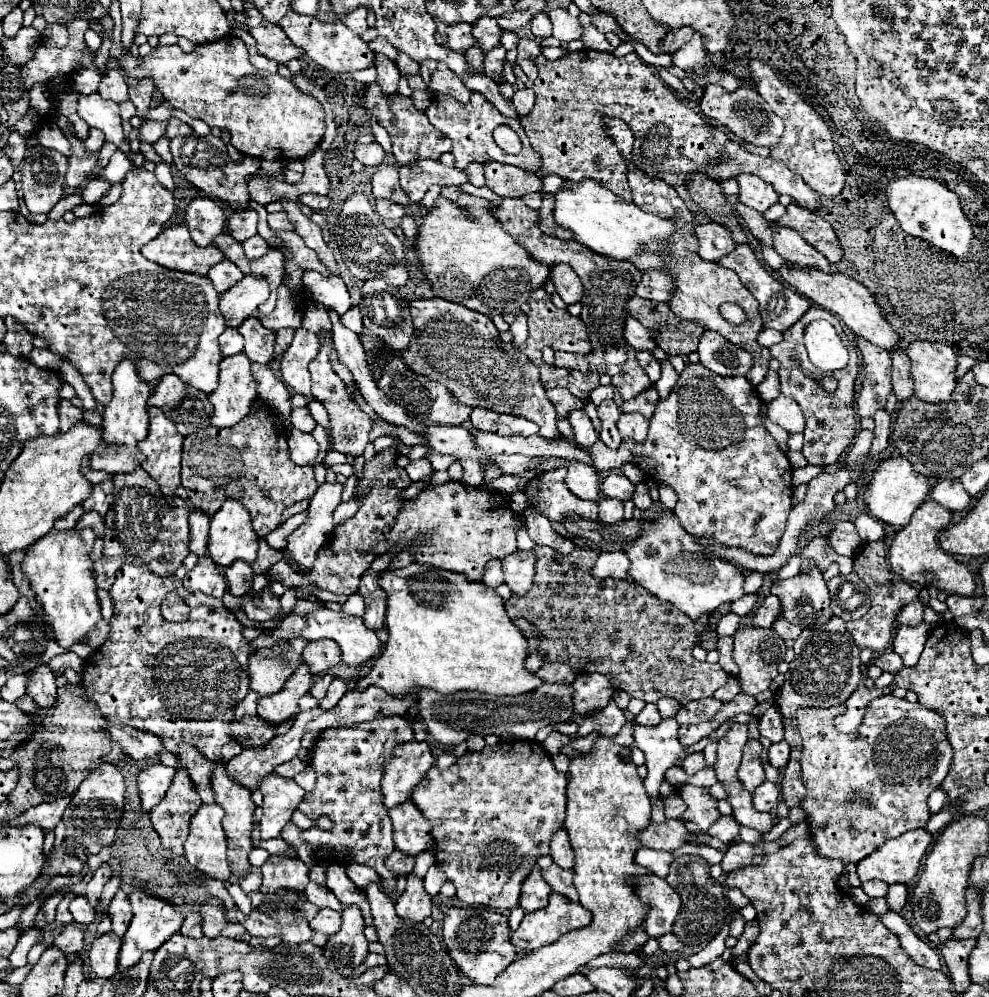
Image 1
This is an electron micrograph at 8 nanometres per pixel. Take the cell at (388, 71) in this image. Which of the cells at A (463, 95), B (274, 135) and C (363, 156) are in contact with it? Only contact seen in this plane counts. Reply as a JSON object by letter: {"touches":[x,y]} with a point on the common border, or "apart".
{"A":"apart","B":"apart","C":"apart"}

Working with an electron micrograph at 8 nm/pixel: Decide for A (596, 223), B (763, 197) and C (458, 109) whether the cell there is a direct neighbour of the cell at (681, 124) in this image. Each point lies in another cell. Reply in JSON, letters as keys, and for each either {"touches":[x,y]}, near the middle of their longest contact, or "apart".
{"A":{"touches":[602,185]},"B":{"touches":[761,178]},"C":{"touches":[530,144]}}

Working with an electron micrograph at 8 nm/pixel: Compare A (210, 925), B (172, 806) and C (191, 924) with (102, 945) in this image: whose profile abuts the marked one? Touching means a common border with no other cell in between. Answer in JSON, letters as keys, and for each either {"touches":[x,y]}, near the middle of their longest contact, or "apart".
{"A":"apart","B":"apart","C":"apart"}

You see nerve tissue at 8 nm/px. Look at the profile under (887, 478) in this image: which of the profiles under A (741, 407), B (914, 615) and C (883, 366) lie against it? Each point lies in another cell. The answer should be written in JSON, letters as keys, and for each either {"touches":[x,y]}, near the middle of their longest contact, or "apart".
{"A":"apart","B":"apart","C":"apart"}

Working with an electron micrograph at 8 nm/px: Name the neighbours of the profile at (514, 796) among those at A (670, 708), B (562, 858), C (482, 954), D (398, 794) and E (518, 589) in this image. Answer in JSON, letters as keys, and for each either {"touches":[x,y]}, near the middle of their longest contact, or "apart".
{"A":"apart","B":{"touches":[551,839]},"C":{"touches":[485,907]},"D":{"touches":[420,782]},"E":"apart"}

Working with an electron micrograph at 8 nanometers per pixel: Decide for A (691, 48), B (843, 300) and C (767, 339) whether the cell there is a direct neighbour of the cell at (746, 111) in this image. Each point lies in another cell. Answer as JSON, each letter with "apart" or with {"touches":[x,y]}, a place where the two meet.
{"A":{"touches":[722,87]},"B":"apart","C":"apart"}

